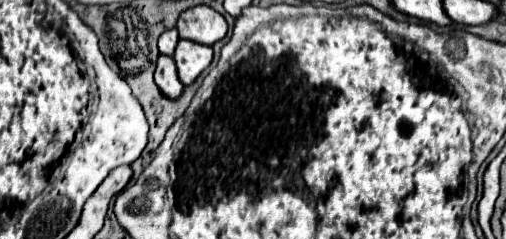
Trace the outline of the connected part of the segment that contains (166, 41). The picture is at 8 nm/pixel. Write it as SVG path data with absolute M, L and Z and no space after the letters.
M170 29L166 33L162 33L162 37L158 39L158 49L162 55L174 55L174 49L176 49L176 43L178 43L178 31L176 29Z

